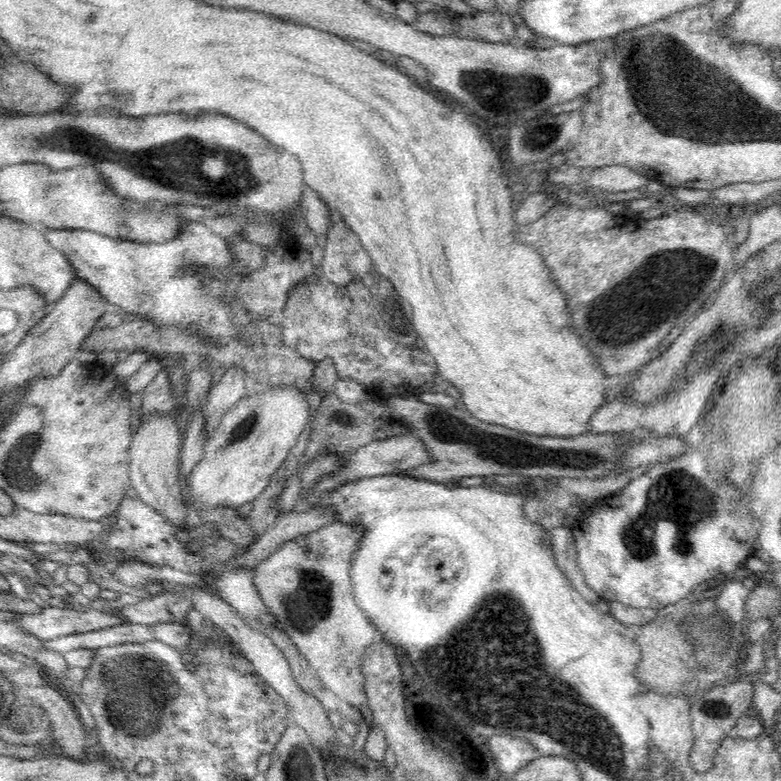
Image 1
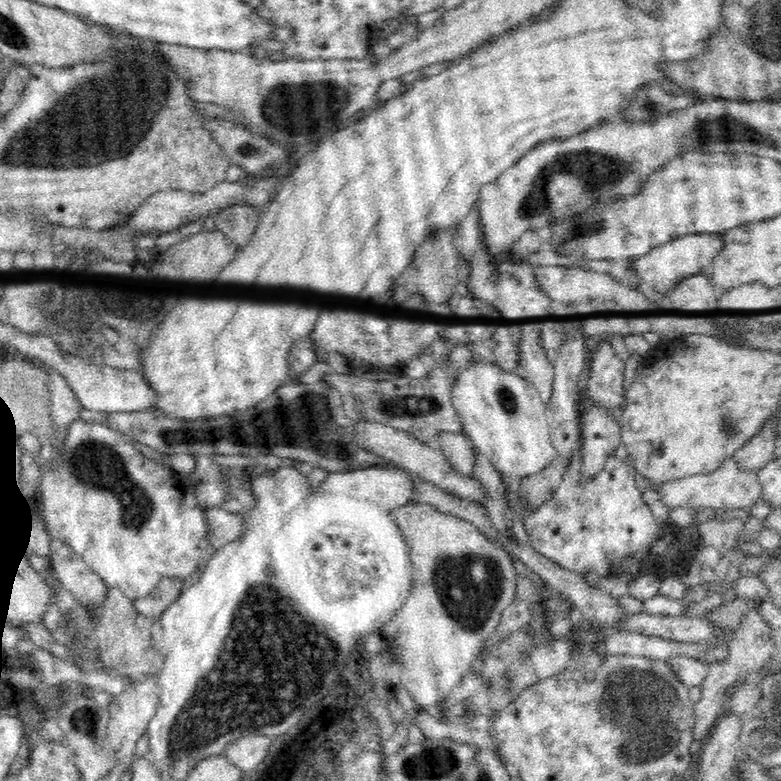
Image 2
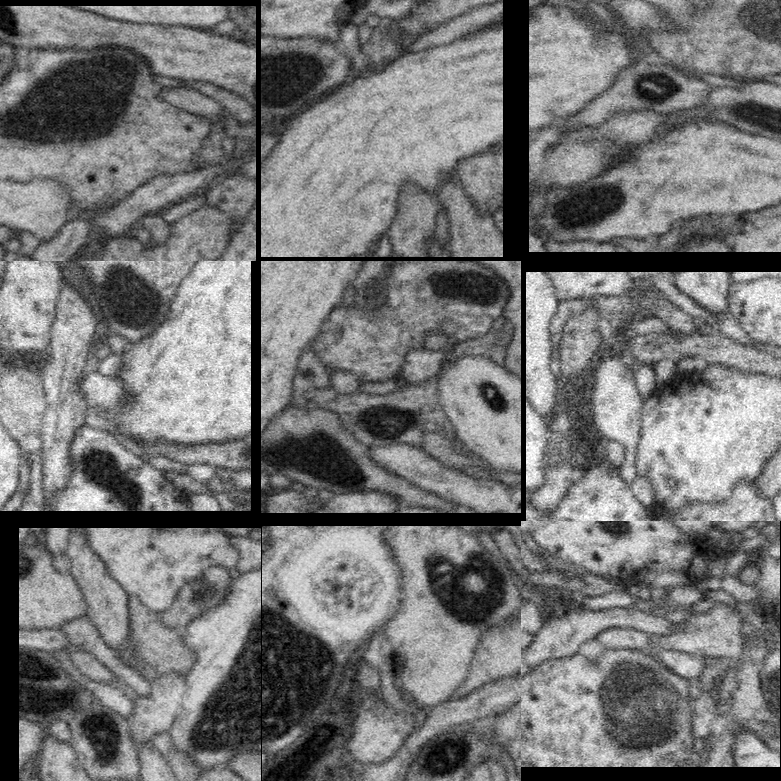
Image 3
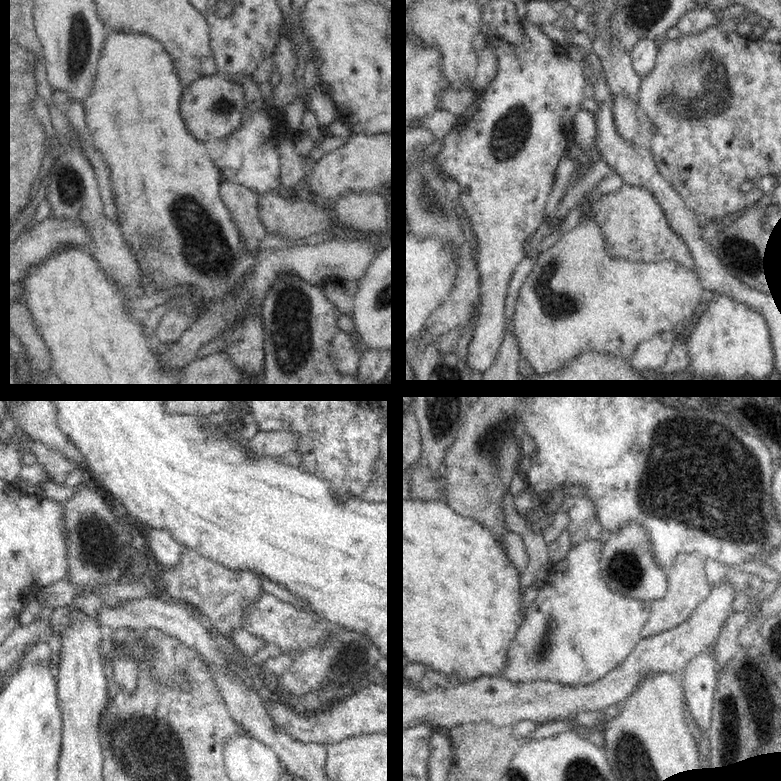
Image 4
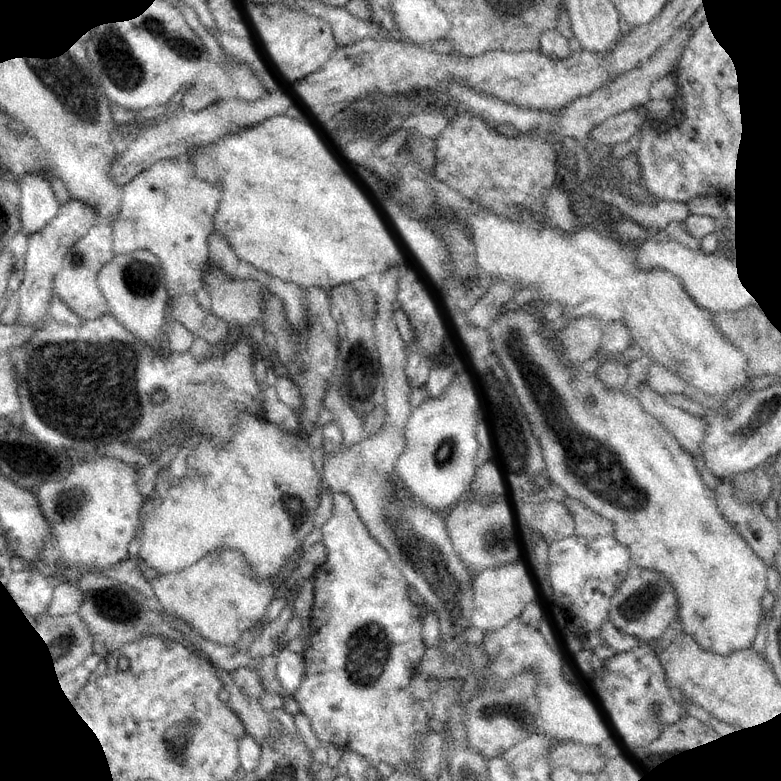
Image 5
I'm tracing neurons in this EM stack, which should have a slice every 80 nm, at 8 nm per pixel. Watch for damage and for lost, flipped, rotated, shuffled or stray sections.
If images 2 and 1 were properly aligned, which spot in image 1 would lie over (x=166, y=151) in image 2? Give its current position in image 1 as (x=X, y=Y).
(x=630, y=131)

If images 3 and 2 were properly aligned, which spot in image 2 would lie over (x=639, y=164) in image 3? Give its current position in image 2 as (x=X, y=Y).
(x=627, y=187)

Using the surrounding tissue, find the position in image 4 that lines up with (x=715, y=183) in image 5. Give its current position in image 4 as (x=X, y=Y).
(x=10, y=512)

